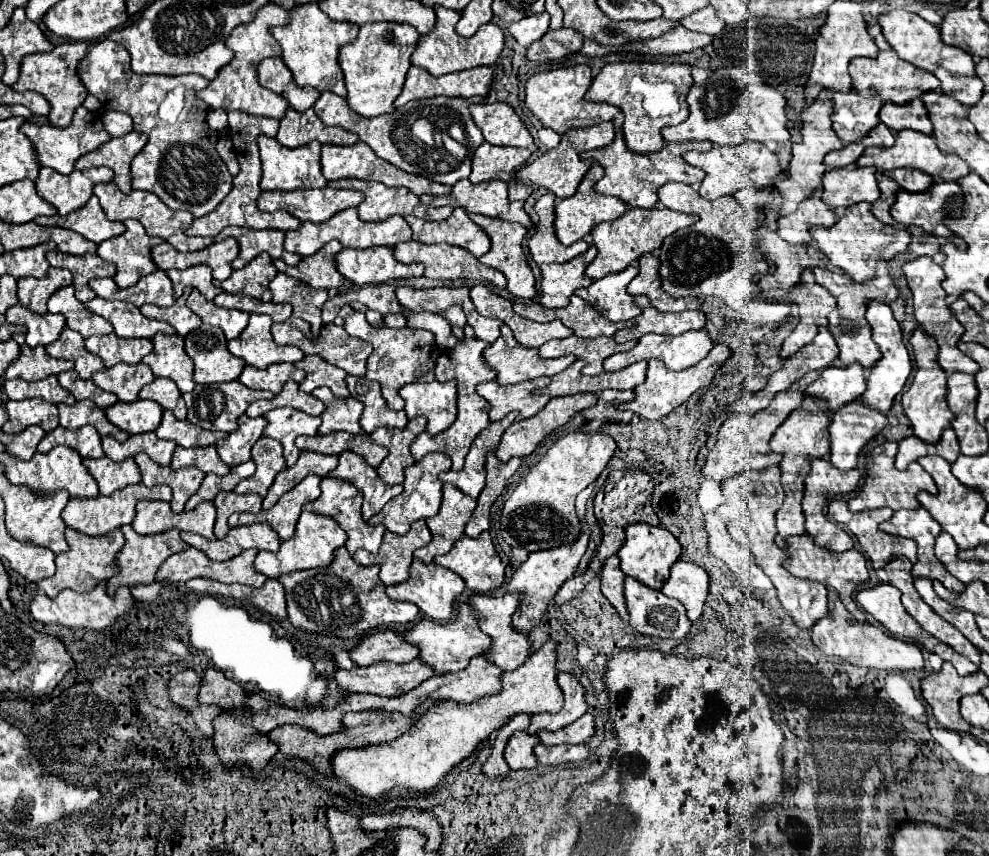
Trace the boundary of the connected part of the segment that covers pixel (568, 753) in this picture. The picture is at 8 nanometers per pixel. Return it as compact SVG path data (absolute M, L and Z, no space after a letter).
M543 743L535 745L535 757L543 765L561 765L561 763L577 763L589 757L587 745L555 745L545 747Z

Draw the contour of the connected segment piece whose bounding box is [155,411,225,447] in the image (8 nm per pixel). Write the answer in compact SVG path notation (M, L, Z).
M171 411L163 413L163 421L155 429L155 433L161 439L175 441L181 447L209 447L209 445L215 445L219 439L225 437L217 431L205 431L205 429L189 423L187 419L179 421Z

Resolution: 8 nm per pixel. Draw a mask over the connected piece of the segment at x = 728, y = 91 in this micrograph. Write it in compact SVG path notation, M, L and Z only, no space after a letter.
M721 67L713 71L707 85L691 87L687 95L689 119L675 127L661 129L667 143L683 141L711 141L715 145L741 145L745 141L757 143L787 143L787 117L785 117L785 97L771 89L755 71L747 67Z

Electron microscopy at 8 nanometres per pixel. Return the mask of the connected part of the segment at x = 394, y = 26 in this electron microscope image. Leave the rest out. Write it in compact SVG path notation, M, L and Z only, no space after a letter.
M371 23L369 27L359 29L359 37L353 45L341 47L339 65L345 75L347 103L361 117L379 117L393 113L393 101L399 97L405 83L405 75L411 67L411 53L419 43L419 33L401 23Z

